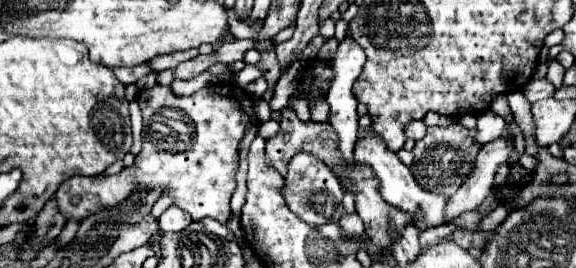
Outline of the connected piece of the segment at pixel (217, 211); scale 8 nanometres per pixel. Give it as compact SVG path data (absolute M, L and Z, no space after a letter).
M221 82L219 86L207 86L191 96L175 96L167 86L155 86L153 90L139 90L137 102L143 114L143 150L137 154L135 164L123 168L115 176L73 176L65 180L55 192L55 200L59 202L59 210L67 218L83 220L97 212L97 208L113 206L127 200L135 190L151 192L155 188L163 190L163 196L173 198L173 204L191 214L193 220L213 218L221 224L227 224L231 218L229 200L235 192L235 174L239 164L239 144L245 138L247 130L257 122L253 112L253 98L245 94L233 82Z

